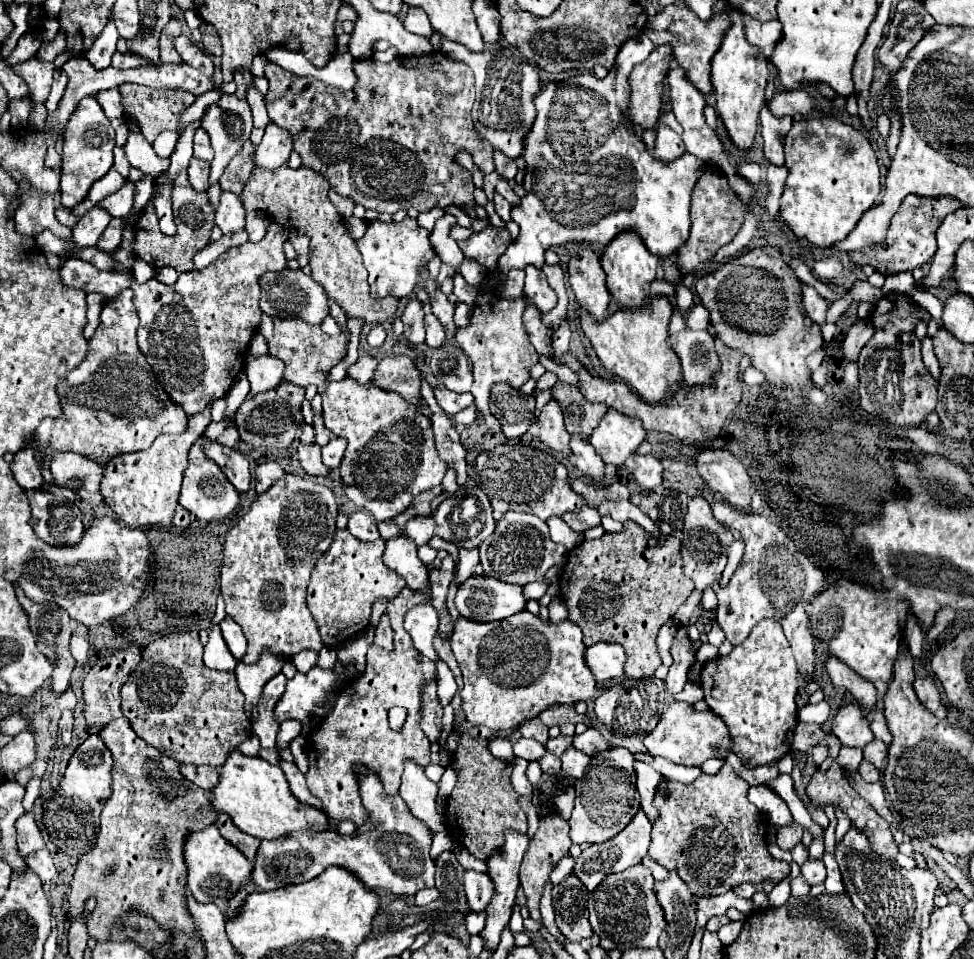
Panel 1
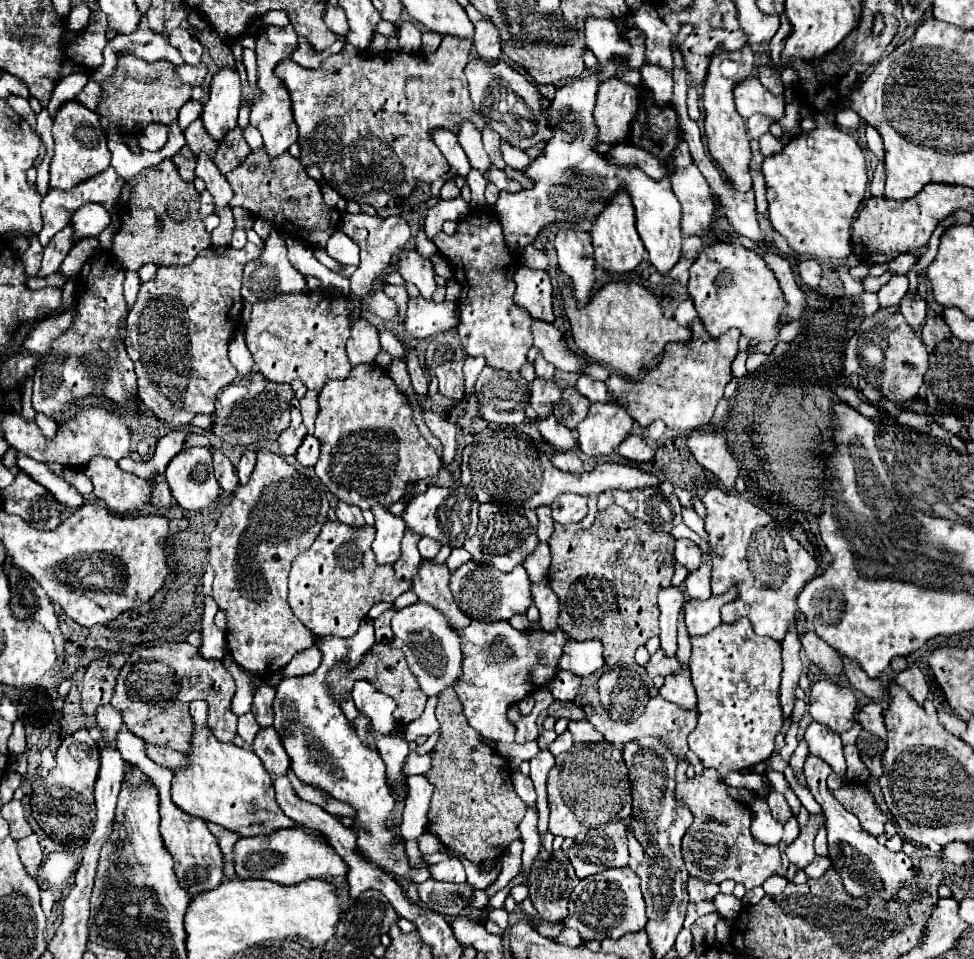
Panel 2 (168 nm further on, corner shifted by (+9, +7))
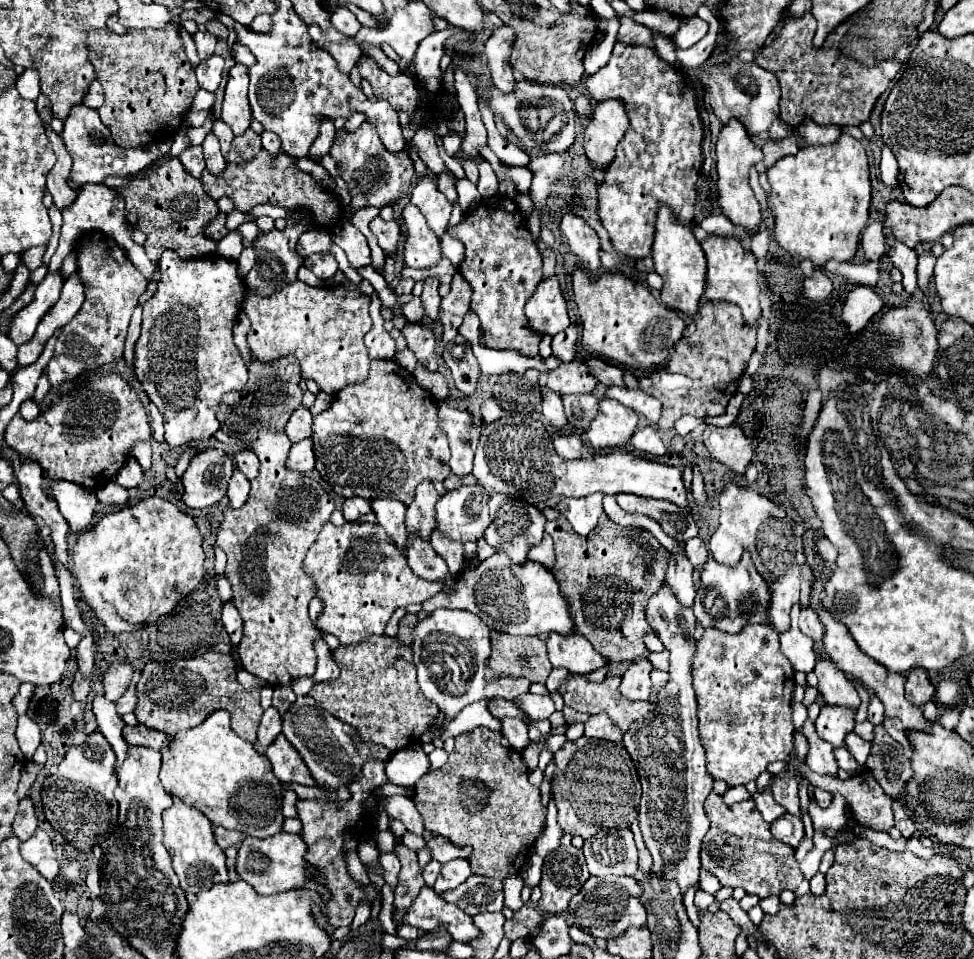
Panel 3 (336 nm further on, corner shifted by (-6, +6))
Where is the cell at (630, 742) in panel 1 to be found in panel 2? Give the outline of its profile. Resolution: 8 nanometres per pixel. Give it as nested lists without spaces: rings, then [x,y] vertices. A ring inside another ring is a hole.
[[[553,701],[547,711],[555,719],[559,719],[559,717],[565,717],[565,719],[585,719],[583,709],[577,707],[573,701]]]

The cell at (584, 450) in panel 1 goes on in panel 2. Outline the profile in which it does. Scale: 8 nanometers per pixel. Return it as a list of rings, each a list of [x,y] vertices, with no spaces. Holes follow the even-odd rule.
[[[547,415],[537,421],[539,433],[543,435],[545,441],[549,441],[555,449],[573,449],[577,447],[577,441],[571,437],[571,431],[561,425],[553,415]]]

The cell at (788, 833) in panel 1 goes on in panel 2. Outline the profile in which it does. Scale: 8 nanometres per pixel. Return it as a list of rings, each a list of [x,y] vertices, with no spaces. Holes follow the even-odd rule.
[[[775,789],[769,791],[769,795],[767,795],[767,805],[769,805],[773,817],[777,817],[777,819],[783,821],[783,823],[793,815],[791,809],[789,809],[789,805],[787,805],[787,801],[785,801],[785,797],[783,797],[781,793],[777,793]]]

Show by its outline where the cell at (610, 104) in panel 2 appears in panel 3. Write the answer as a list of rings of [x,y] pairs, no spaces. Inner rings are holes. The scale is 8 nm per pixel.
[[[610,98],[594,108],[592,120],[584,130],[584,150],[594,168],[608,166],[608,162],[612,162],[616,146],[620,144],[620,138],[624,138],[626,130],[628,110],[624,110],[624,102]]]

